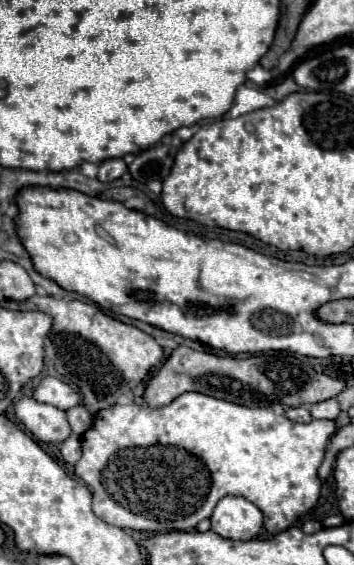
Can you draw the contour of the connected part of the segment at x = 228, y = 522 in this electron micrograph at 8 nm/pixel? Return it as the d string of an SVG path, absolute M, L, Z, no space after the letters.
M223 497L211 515L211 529L225 539L247 541L253 539L261 527L261 509L243 497Z

